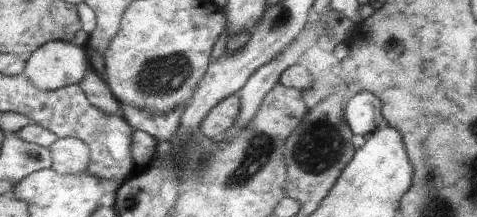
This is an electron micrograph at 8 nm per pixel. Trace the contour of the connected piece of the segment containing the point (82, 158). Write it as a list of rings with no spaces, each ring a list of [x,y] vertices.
[[[73,137],[58,138],[49,148],[52,167],[57,174],[85,174],[91,160],[89,146]]]

